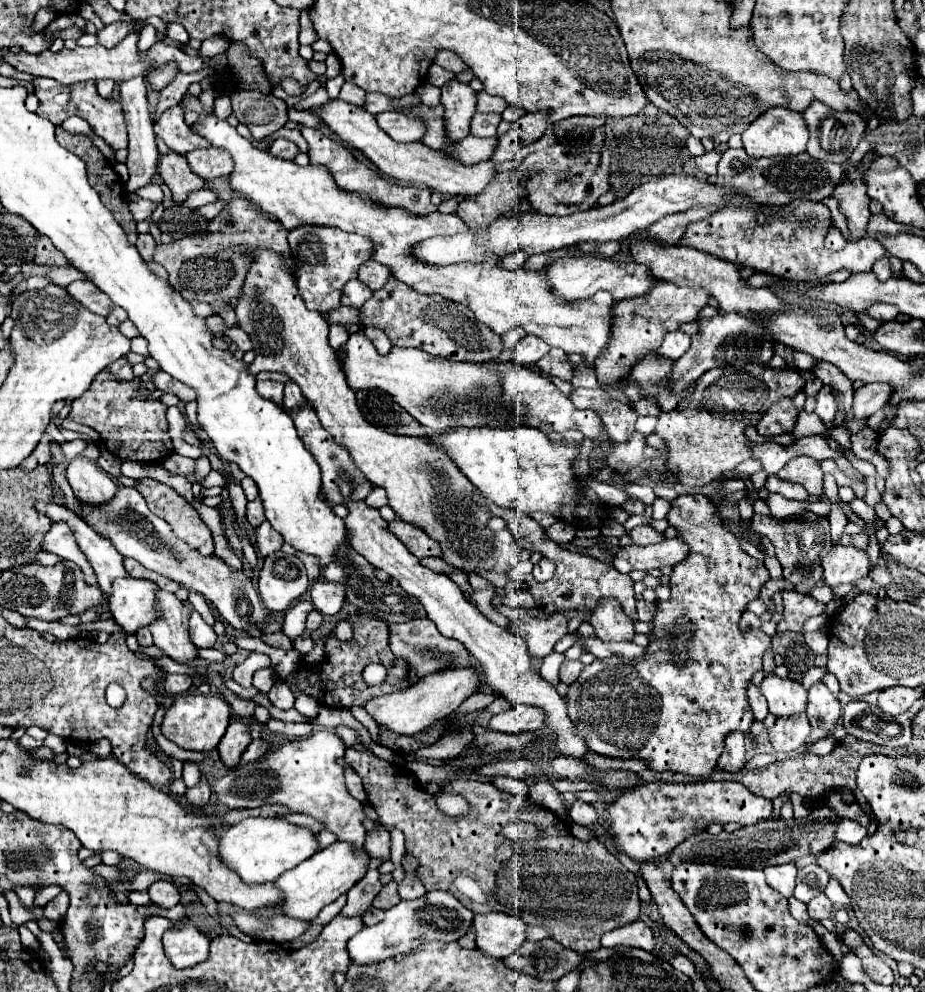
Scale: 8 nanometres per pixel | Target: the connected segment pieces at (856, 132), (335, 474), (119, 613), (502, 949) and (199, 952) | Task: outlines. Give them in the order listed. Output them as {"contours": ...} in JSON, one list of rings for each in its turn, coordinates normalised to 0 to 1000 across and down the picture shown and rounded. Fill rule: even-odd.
{"contours":[[[[886,102],[876,104],[867,116],[869,116],[871,128],[876,132],[874,156],[880,156],[880,160],[897,160],[902,164],[917,162],[917,158],[925,150],[925,146],[936,130],[936,124],[934,124],[934,120],[930,120],[928,114],[923,114],[923,112],[897,112],[897,108],[893,108]]],[[[329,406],[329,408],[324,408],[322,412],[314,412],[314,414],[309,414],[309,416],[318,422],[318,428],[322,430],[322,441],[329,445],[331,453],[339,459],[339,463],[342,463],[344,469],[346,469],[346,475],[348,475],[348,493],[346,493],[346,495],[348,495],[350,503],[357,505],[357,507],[376,507],[378,503],[383,503],[383,505],[396,503],[396,499],[404,493],[404,489],[394,481],[391,475],[387,475],[387,469],[381,465],[381,461],[378,461],[378,457],[374,455],[374,451],[372,451],[372,449],[365,449],[365,447],[361,445],[361,441],[346,428],[344,418],[342,418],[342,414],[337,412],[337,408],[335,408],[335,406]],[[370,485],[374,485],[374,487],[378,487],[378,489],[383,491],[378,499],[370,499],[370,497],[368,497],[368,487],[370,487]]],[[[141,580],[121,588],[117,614],[121,618],[121,624],[136,638],[147,638],[149,632],[162,630],[166,626],[166,592],[169,588],[145,584]]],[[[515,920],[510,928],[515,955],[530,965],[545,967],[554,963],[569,947],[569,932],[562,924],[549,920]]],[[[199,934],[197,939],[182,936],[175,945],[179,965],[190,977],[203,977],[225,967],[227,947],[212,939],[212,934]]]]}

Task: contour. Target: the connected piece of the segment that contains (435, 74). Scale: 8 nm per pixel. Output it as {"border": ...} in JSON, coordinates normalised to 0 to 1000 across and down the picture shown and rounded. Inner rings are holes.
{"border":[[[467,66],[465,68],[465,72],[463,72],[463,84],[465,86],[471,86],[471,88],[478,88],[478,84],[482,84],[482,80],[489,80],[491,78],[491,74],[489,72],[484,72],[484,70],[478,70],[476,66]]]}

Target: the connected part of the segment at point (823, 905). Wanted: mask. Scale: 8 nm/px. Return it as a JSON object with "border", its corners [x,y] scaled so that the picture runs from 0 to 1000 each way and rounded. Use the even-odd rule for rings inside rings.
{"border":[[[886,900],[884,904],[880,904],[880,906],[874,910],[874,922],[876,922],[880,928],[889,928],[889,926],[897,924],[899,916],[902,916],[902,914],[899,914],[897,906],[895,906],[891,900]]]}

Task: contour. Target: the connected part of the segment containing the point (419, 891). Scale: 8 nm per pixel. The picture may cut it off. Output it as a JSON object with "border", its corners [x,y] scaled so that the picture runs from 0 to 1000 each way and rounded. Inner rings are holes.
{"border":[[[439,862],[437,864],[437,878],[439,878],[439,884],[437,888],[430,892],[430,900],[435,906],[452,906],[452,904],[458,904],[461,902],[461,896],[458,892],[450,886],[450,874],[452,870]]]}

